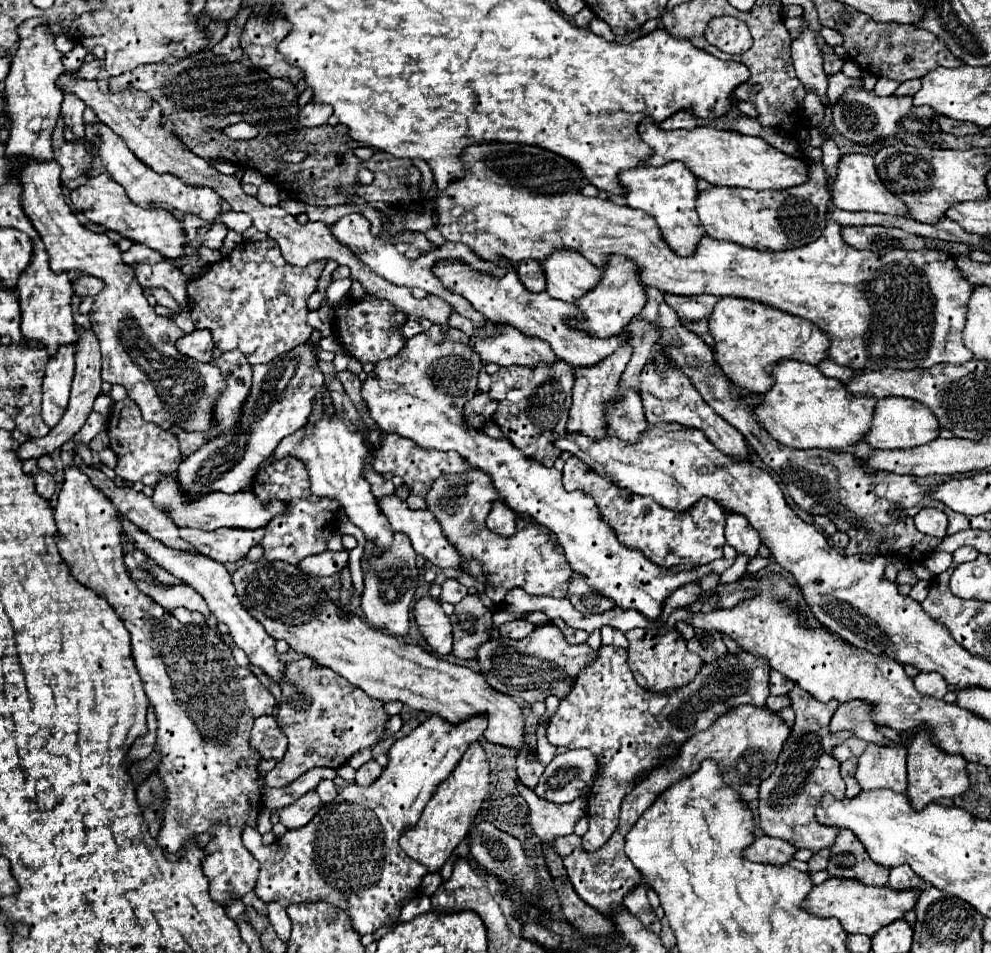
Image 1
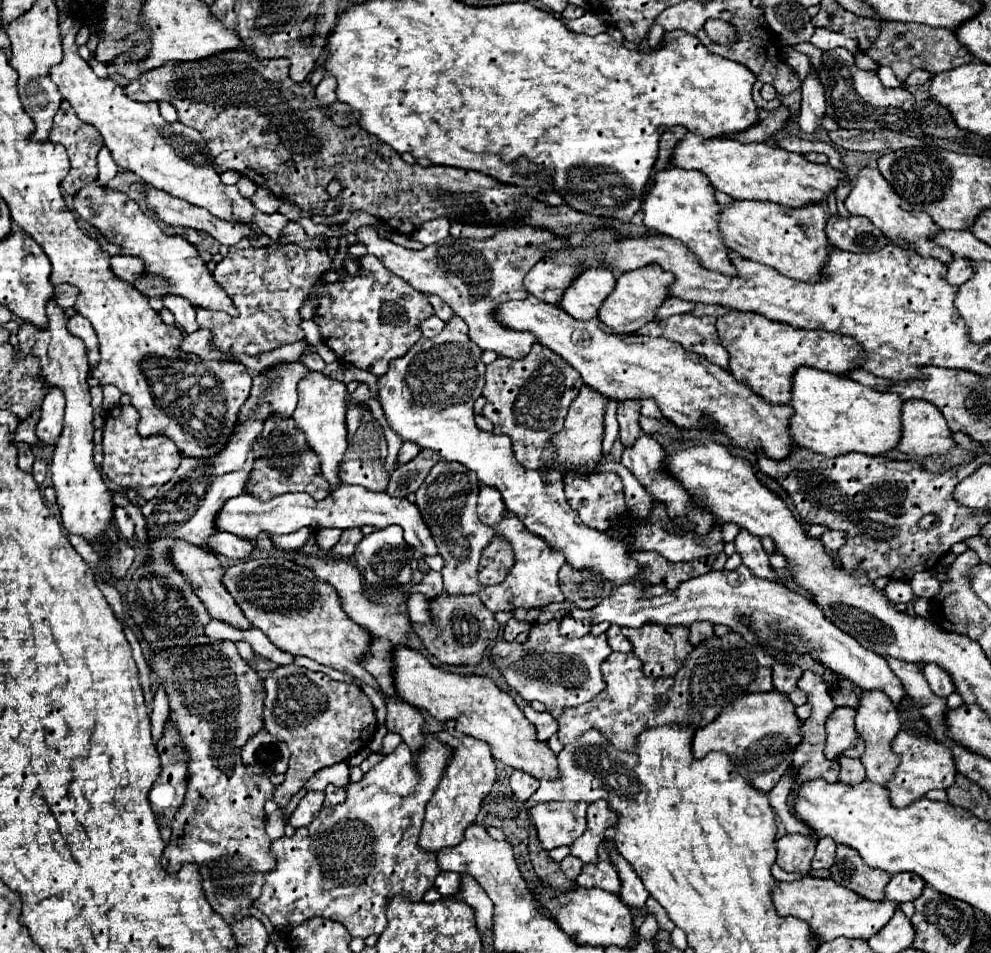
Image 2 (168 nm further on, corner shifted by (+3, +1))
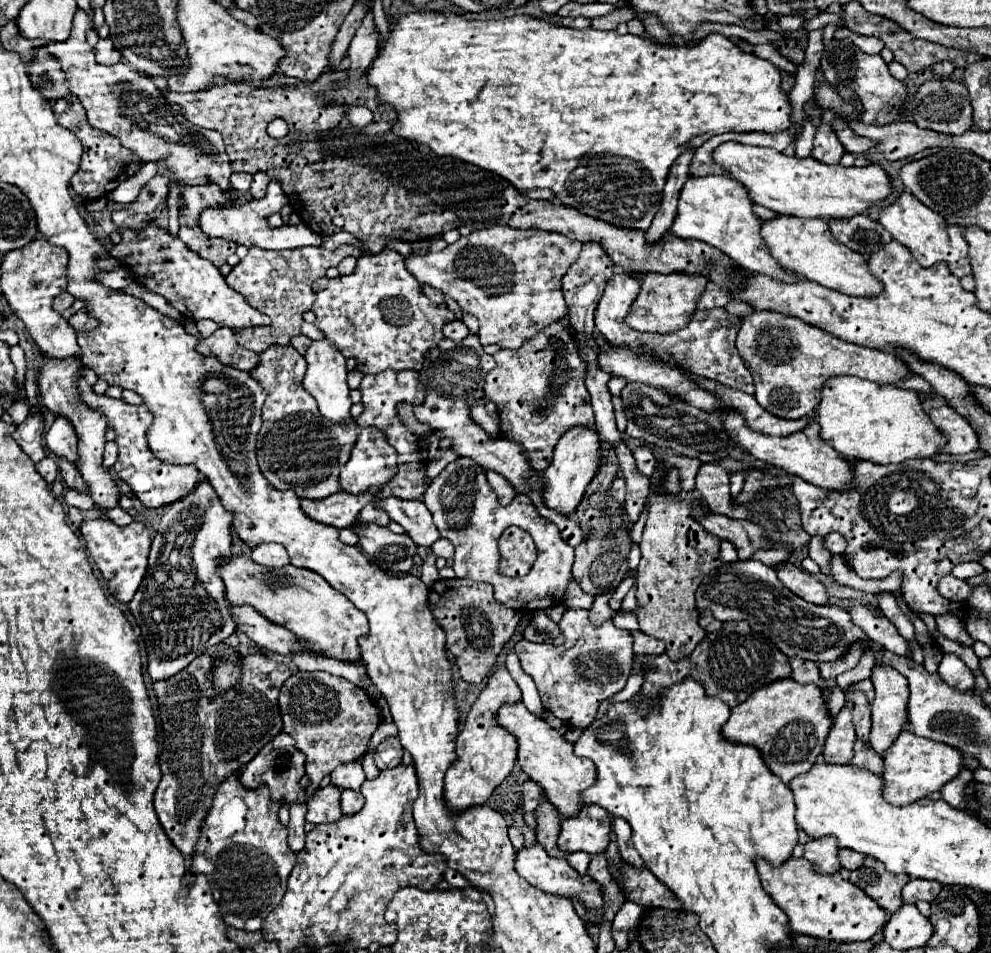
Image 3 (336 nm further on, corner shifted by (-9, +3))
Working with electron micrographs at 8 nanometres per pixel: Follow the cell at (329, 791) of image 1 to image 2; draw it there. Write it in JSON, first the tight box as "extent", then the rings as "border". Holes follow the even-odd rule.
{"extent":[324,784,346,806],"border":[[[330,784],[324,792],[326,792],[324,806],[334,806],[334,804],[338,804],[338,802],[344,802],[344,798],[346,798],[344,788],[336,788],[336,786],[332,786],[332,784]]]}

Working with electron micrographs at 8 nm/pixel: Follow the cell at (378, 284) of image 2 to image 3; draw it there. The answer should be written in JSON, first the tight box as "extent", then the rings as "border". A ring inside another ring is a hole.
{"extent":[312,248,456,374],"border":[[[384,248],[380,254],[364,254],[358,258],[356,270],[350,276],[336,278],[320,278],[314,280],[312,290],[316,292],[316,302],[312,304],[312,312],[316,314],[316,326],[322,334],[334,342],[346,358],[356,360],[356,370],[362,374],[378,374],[384,370],[420,370],[426,354],[440,344],[442,326],[456,320],[454,312],[446,308],[446,304],[436,306],[430,298],[424,296],[420,282],[406,270],[404,256],[392,248]]]}

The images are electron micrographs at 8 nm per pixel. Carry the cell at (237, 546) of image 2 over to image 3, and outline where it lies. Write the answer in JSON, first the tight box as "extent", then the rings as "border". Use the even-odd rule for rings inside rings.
{"extent":[252,544,290,568],"border":[[[262,544],[252,550],[252,560],[268,566],[268,568],[282,568],[290,564],[288,552],[282,548],[282,544]]]}

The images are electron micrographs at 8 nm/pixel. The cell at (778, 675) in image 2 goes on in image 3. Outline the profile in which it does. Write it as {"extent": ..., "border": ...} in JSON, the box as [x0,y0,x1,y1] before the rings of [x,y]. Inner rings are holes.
{"extent":[790,656,820,684],"border":[[[798,656],[790,658],[792,664],[792,678],[800,684],[818,684],[820,682],[820,670],[816,662],[808,662],[808,660],[800,660]]]}

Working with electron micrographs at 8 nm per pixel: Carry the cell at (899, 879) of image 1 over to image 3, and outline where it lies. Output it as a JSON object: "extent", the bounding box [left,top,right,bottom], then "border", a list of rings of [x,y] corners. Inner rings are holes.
{"extent":[902,878,942,904],"border":[[[916,878],[916,880],[910,880],[904,890],[902,890],[902,898],[906,904],[914,904],[918,900],[926,900],[926,902],[932,902],[938,892],[942,890],[942,884],[936,882],[936,880],[922,880],[922,878]]]}

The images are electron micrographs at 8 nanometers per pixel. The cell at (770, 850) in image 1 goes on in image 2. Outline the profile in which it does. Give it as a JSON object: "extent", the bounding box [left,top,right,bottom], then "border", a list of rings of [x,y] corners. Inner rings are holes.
{"extent":[774,834,816,872],"border":[[[786,834],[774,842],[778,858],[776,864],[786,872],[808,872],[816,850],[816,838],[804,838],[800,834]]]}

